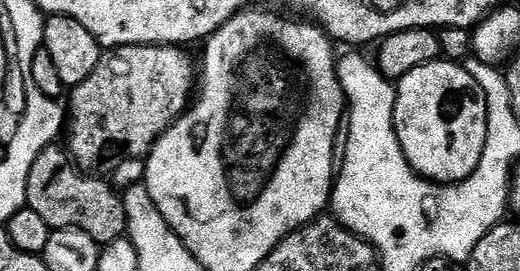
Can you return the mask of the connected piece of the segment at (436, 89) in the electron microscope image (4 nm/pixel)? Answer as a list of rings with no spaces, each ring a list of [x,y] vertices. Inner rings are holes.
[[[447,59],[428,61],[408,71],[397,82],[394,95],[394,130],[415,173],[435,183],[457,183],[476,171],[488,139],[488,107],[476,79],[461,64]]]

